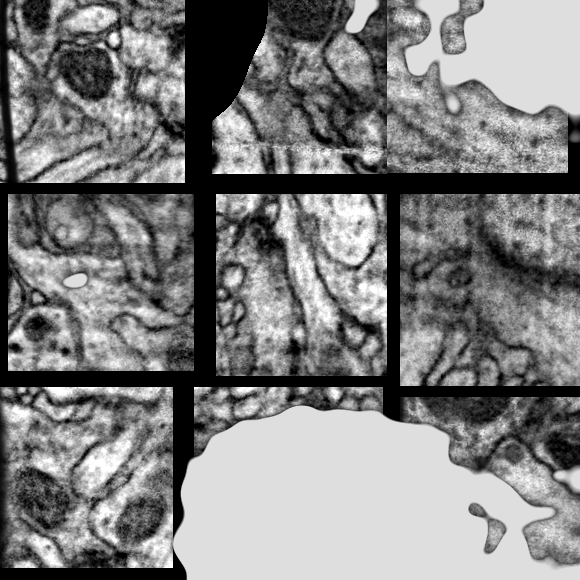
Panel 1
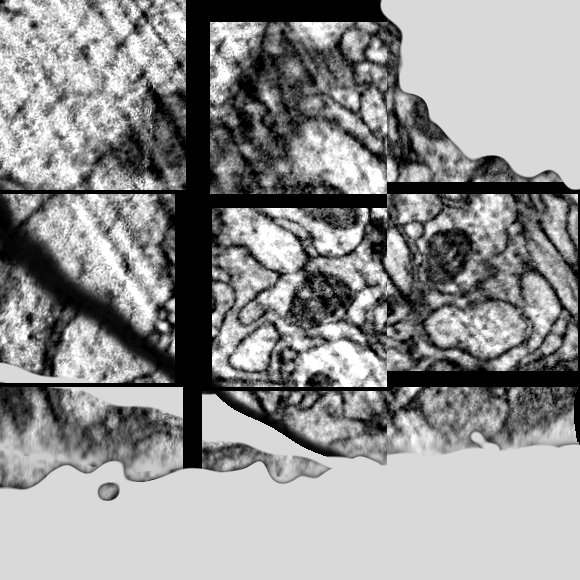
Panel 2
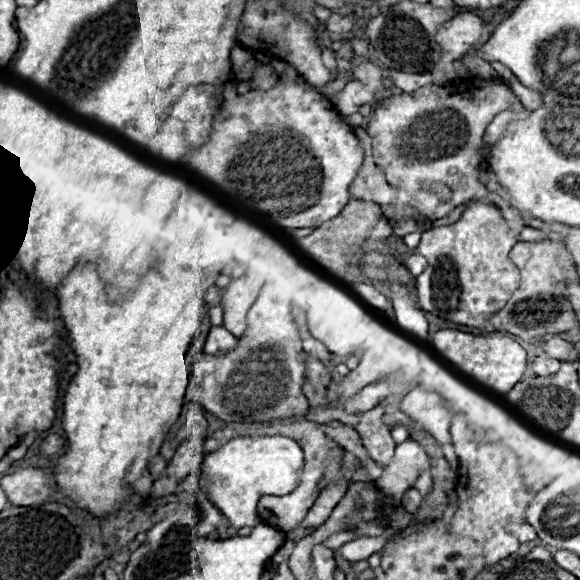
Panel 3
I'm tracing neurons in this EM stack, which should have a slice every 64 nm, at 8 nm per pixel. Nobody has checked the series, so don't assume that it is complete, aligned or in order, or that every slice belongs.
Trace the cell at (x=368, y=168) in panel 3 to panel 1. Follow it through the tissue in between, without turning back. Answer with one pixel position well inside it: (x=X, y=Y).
(x=139, y=49)

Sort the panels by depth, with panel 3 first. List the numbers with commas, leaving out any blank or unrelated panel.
3, 2, 1

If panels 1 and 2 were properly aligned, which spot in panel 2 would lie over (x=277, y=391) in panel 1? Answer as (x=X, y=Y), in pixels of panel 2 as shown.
(x=386, y=80)

